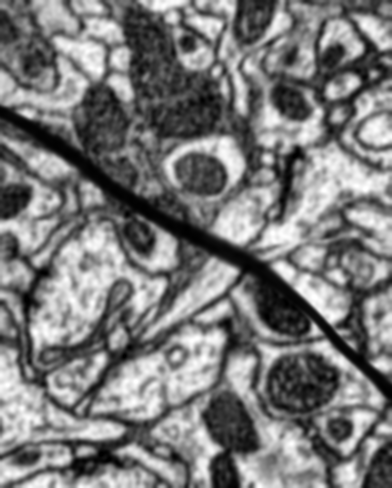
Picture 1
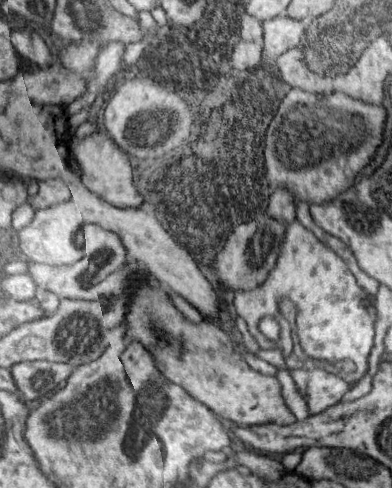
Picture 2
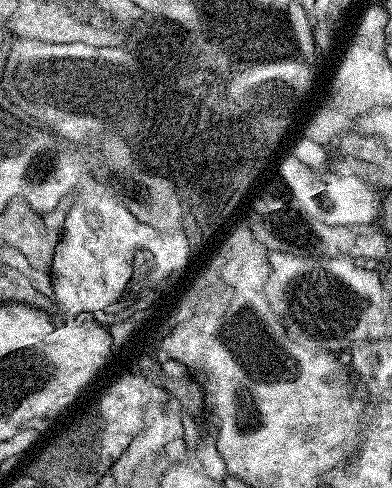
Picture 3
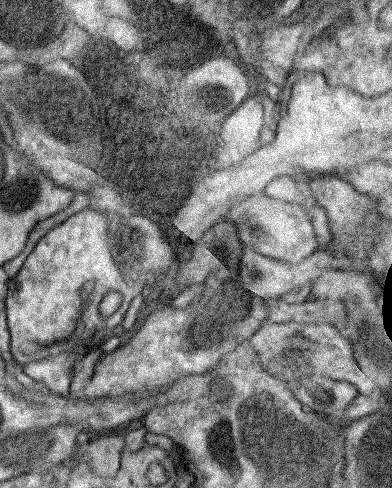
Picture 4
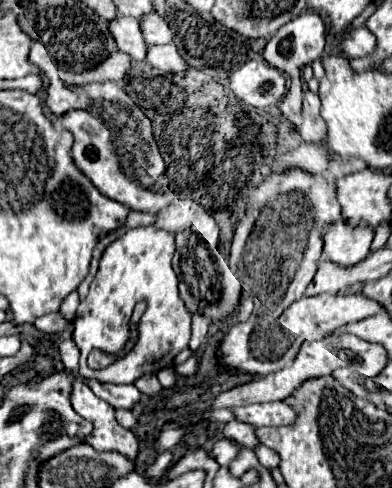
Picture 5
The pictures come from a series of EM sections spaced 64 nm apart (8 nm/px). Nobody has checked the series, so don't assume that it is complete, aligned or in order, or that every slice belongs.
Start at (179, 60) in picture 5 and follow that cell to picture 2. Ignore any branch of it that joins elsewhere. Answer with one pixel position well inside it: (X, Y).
(245, 56)

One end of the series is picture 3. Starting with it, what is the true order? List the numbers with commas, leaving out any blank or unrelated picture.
3, 1, 2, 4, 5

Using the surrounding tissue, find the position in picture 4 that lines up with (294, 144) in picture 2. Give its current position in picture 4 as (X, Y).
(61, 114)

